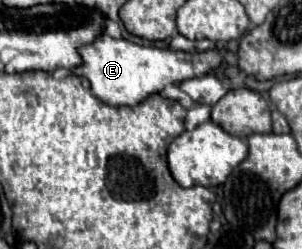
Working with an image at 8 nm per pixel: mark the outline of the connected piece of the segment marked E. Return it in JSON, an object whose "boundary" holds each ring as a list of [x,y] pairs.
{"boundary":[[[106,33],[98,35],[92,43],[86,43],[78,49],[82,65],[72,69],[72,75],[90,81],[92,93],[106,105],[138,105],[152,93],[158,93],[170,83],[180,83],[192,77],[200,77],[210,69],[222,63],[222,51],[206,53],[186,53],[174,49],[158,49],[150,45],[136,45],[128,39],[114,39]]]}

